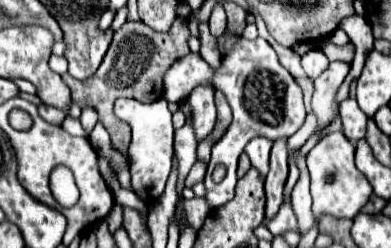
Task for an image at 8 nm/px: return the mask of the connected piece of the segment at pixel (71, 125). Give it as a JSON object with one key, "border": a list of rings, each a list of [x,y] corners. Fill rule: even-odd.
{"border":[[[67,116],[62,123],[62,127],[71,135],[81,136],[88,139],[89,134],[86,134],[85,130],[82,128],[79,118],[74,119],[71,116]]]}

